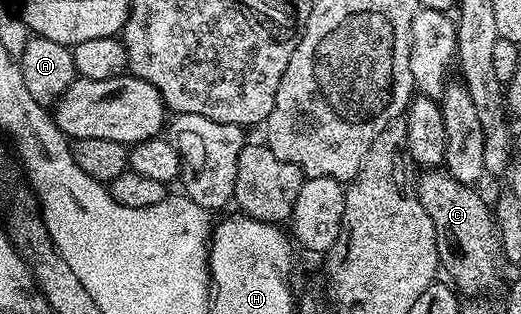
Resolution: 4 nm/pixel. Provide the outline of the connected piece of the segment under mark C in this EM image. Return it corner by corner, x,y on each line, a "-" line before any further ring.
429,168
421,179
416,179
415,189
419,196
419,204
431,216
431,224
435,224
435,240
437,241
437,261
440,269
449,273
448,281
462,295
485,296
501,282
501,238
497,234
494,211
480,198
474,187
465,186
450,176
444,168

